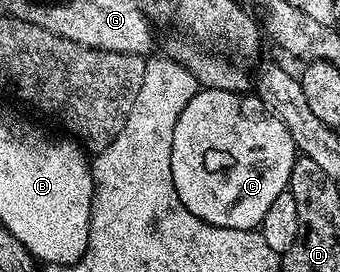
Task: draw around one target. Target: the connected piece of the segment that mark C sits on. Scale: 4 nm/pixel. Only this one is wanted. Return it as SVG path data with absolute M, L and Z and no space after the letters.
M200 89L184 105L184 113L180 113L172 133L172 181L180 201L208 225L249 231L261 228L272 201L290 185L290 168L284 163L282 167L282 150L288 147L287 139L284 121L271 113L257 94Z

